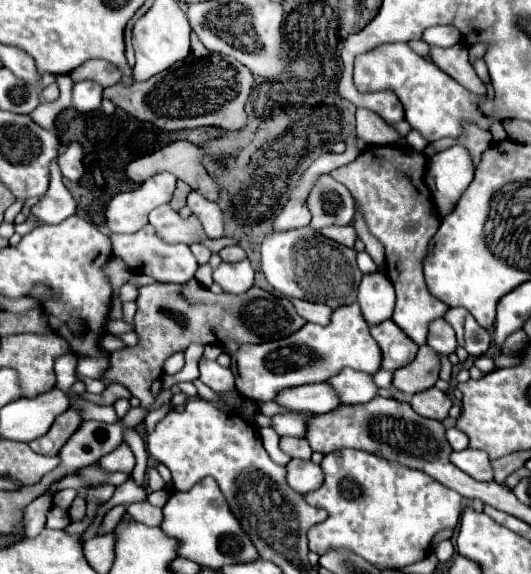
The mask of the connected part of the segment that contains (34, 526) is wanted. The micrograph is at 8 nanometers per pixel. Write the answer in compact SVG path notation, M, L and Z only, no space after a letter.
M43 494L39 498L35 498L27 508L25 508L25 522L27 522L27 528L25 528L25 536L27 538L35 538L43 528L45 528L45 516L51 508L51 502L53 498Z

